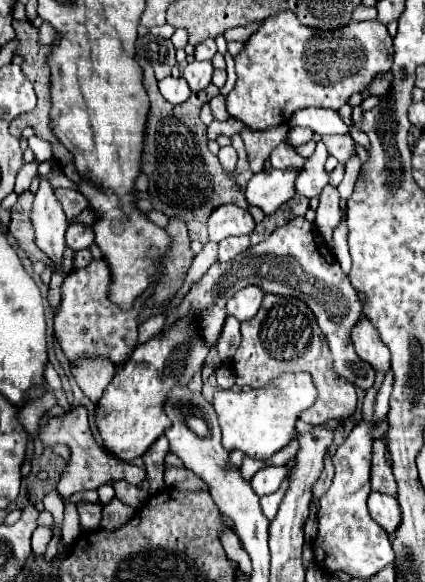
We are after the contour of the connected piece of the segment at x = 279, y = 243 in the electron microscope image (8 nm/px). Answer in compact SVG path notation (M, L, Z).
M296 217L288 221L286 225L278 227L268 239L246 249L236 259L228 263L214 263L208 269L208 273L198 283L194 283L194 287L182 299L178 309L168 317L166 327L172 325L178 317L186 315L192 307L196 307L202 313L200 315L202 335L210 345L214 345L218 341L218 335L226 319L226 309L224 309L226 301L238 289L248 285L258 285L264 293L274 293L280 297L296 297L304 301L316 315L318 325L322 333L326 335L326 341L334 359L336 375L340 375L340 379L346 379L348 383L364 391L372 387L376 373L368 363L364 363L356 355L350 341L350 331L362 317L362 301L358 297L358 291L350 285L348 275L342 273L334 253L318 235L314 225L310 227L310 221L306 221L304 217Z

